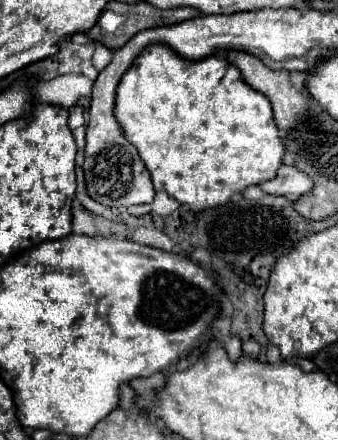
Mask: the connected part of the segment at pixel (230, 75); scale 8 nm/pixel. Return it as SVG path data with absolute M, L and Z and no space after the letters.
M166 44L146 46L118 82L114 116L124 138L136 146L142 162L146 164L154 190L168 192L194 212L214 208L214 204L224 204L236 192L264 180L272 180L282 164L284 144L280 140L268 98L250 88L242 80L240 70L234 64L228 64L224 56L186 60Z

